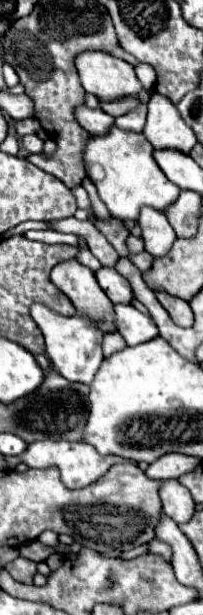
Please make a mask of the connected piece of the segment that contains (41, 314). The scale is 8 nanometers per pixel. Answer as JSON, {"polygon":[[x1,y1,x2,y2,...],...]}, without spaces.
{"polygon":[[33,305,31,317,39,325,39,329,43,331,45,345,47,345,47,357,51,359,53,367,65,379,89,385,93,381,93,375,97,373,101,361,103,361,103,353,101,353,103,331,99,331,97,323,85,315,79,315,79,313,73,317,63,317,63,315,57,315,57,313,41,307,41,305]]}

